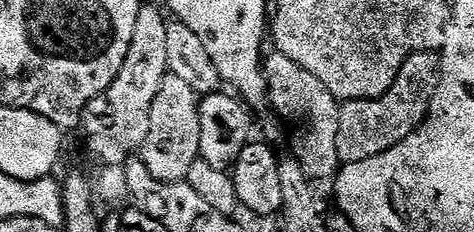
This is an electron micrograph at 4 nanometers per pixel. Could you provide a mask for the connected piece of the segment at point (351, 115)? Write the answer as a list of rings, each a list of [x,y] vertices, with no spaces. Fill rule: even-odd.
[[[436,52],[412,53],[399,67],[391,87],[383,95],[370,101],[347,101],[337,111],[335,151],[341,165],[371,159],[407,139],[425,122],[429,104],[437,90],[441,75],[441,59]]]

